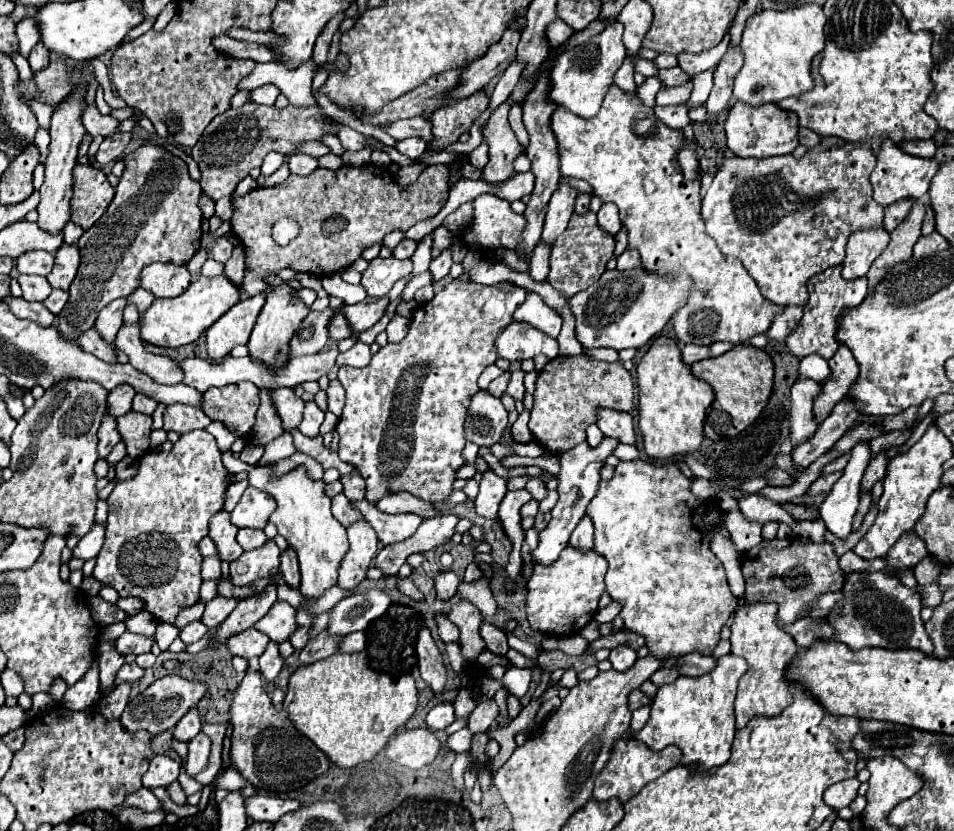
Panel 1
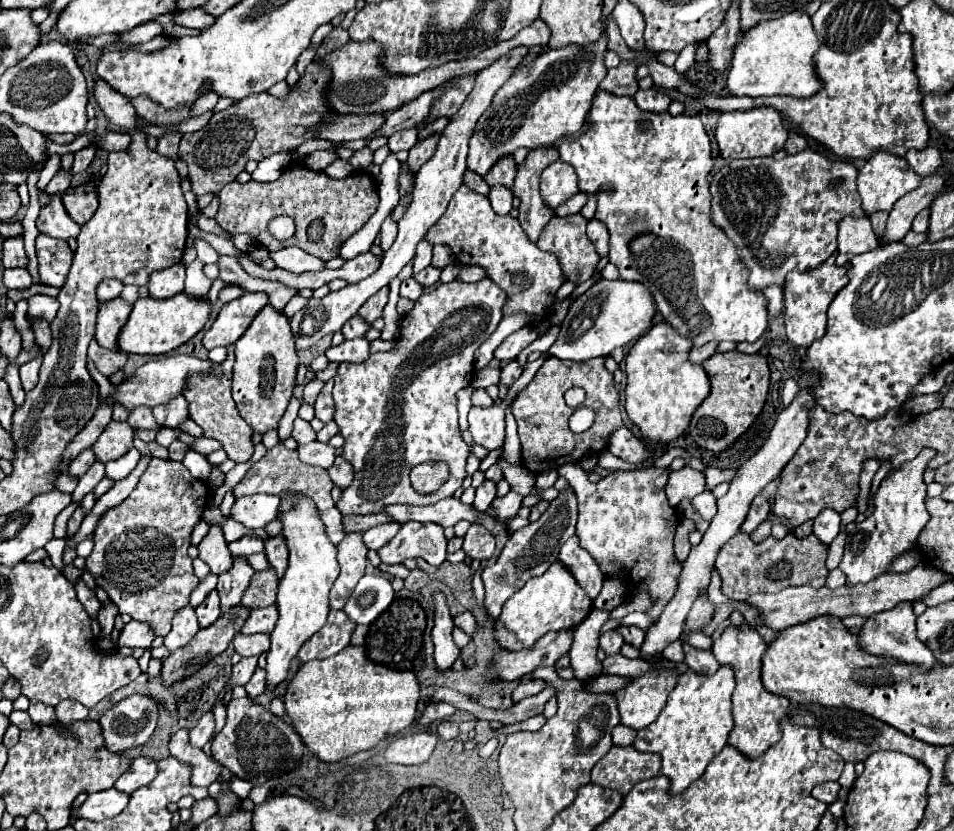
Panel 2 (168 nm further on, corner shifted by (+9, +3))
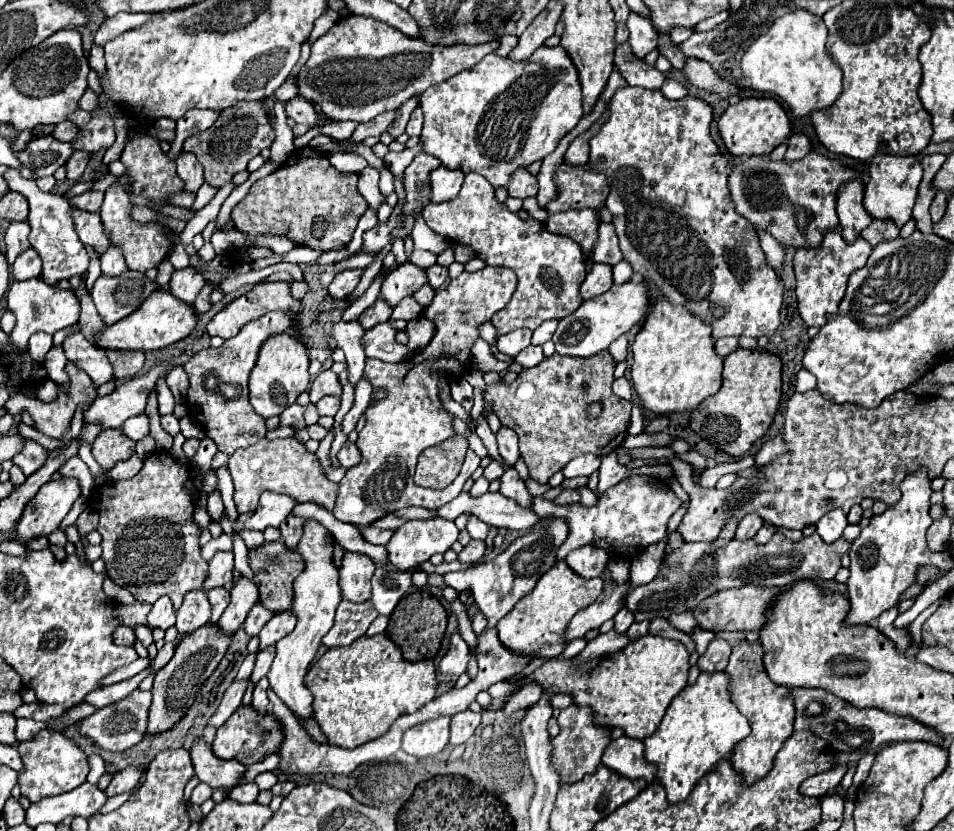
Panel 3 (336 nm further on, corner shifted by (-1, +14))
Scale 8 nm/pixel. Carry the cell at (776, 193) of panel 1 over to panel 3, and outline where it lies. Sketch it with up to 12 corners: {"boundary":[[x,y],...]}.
{"boundary":[[808,152],[732,168],[736,212],[784,248],[820,248],[862,174]]}

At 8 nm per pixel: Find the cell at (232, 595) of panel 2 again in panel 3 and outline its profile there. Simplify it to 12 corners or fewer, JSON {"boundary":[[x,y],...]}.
{"boundary":[[232,580],[232,600],[218,626],[236,632],[258,602],[254,580]]}

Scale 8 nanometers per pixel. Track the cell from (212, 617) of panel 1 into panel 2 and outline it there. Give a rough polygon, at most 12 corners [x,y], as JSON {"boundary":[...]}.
{"boundary":[[212,593],[196,607],[200,627],[220,617],[218,593]]}

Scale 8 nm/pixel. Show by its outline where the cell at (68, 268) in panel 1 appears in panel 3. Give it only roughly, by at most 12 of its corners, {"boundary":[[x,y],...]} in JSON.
{"boundary":[[18,170],[4,178],[30,204],[42,280],[84,274],[88,254],[70,204]]}

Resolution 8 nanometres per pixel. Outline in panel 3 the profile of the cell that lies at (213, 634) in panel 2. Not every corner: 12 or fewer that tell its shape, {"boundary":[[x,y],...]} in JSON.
{"boundary":[[218,624],[186,634],[156,672],[148,734],[172,728],[224,658]]}

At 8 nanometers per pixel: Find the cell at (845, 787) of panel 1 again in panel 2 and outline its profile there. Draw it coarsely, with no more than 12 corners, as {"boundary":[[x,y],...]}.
{"boundary":[[822,783],[812,789],[812,797],[824,803],[838,799],[840,785]]}

